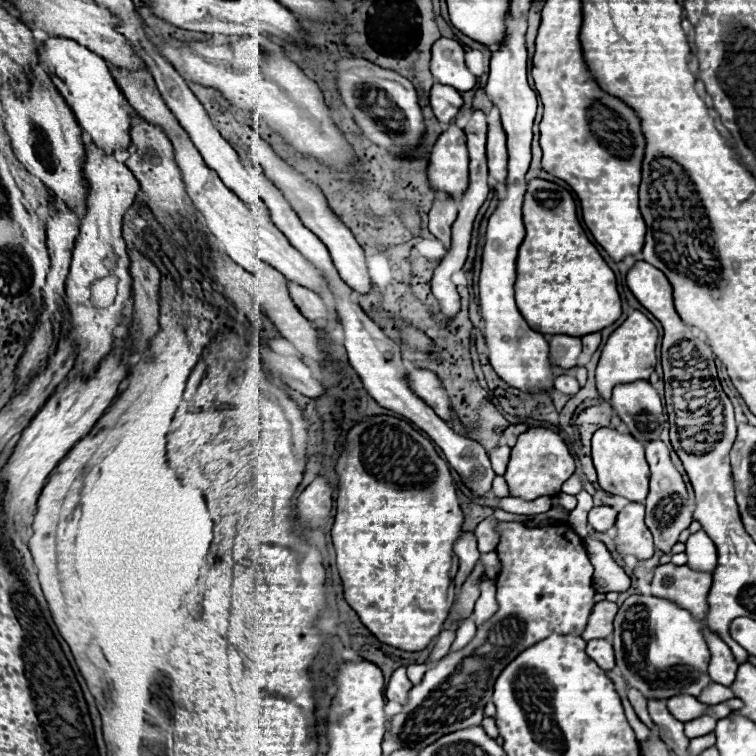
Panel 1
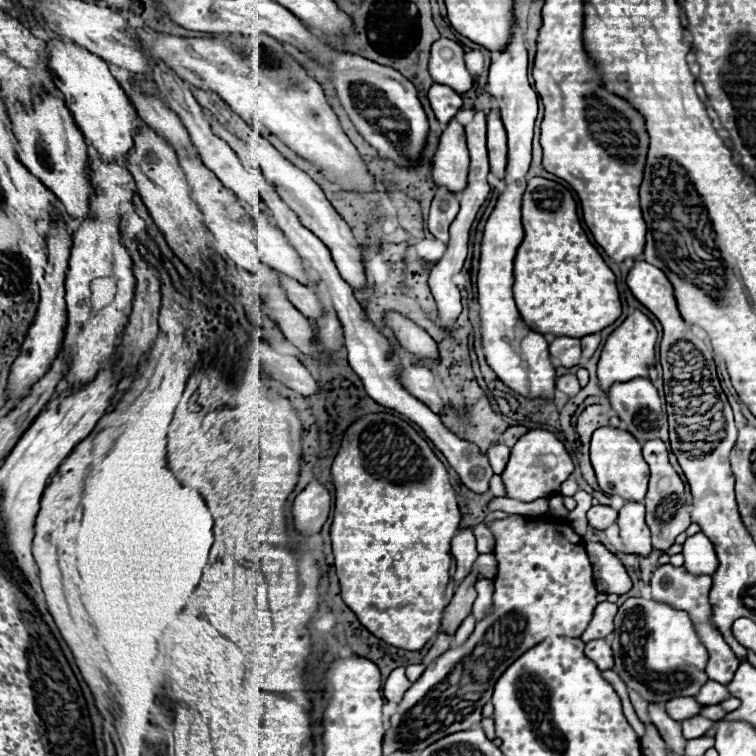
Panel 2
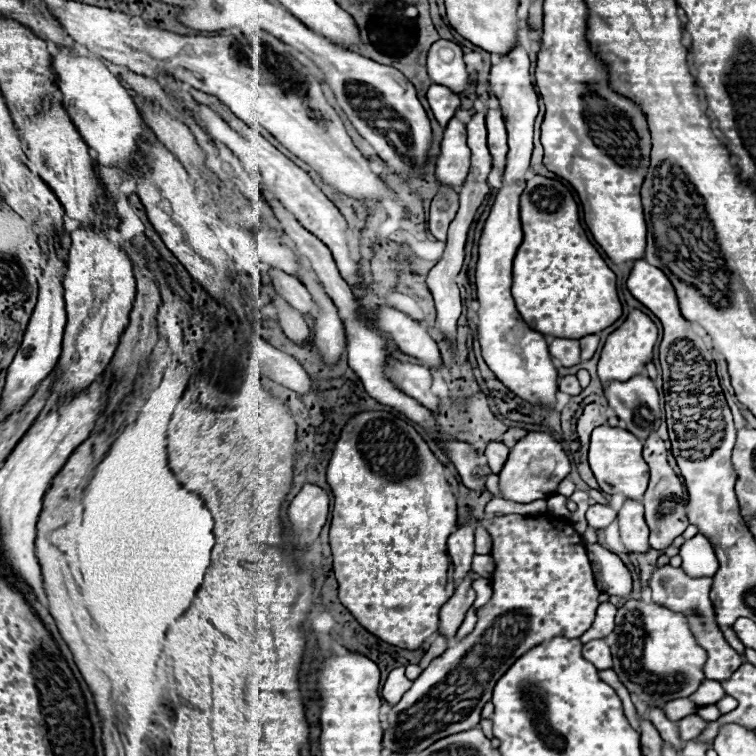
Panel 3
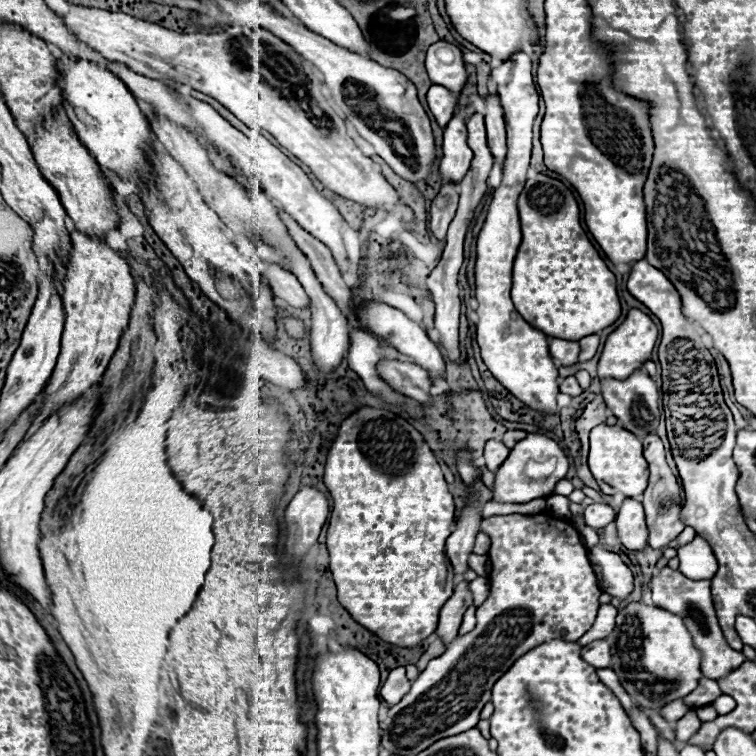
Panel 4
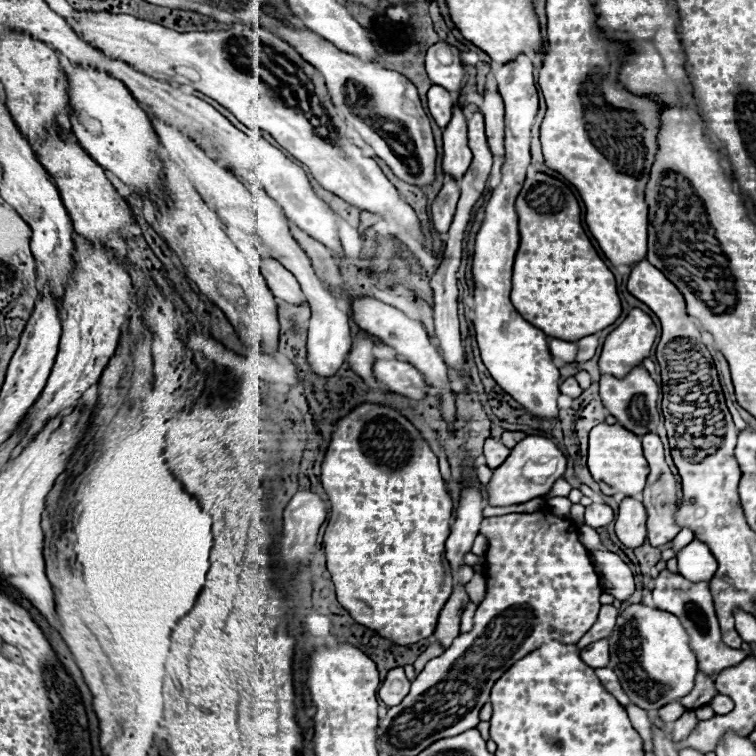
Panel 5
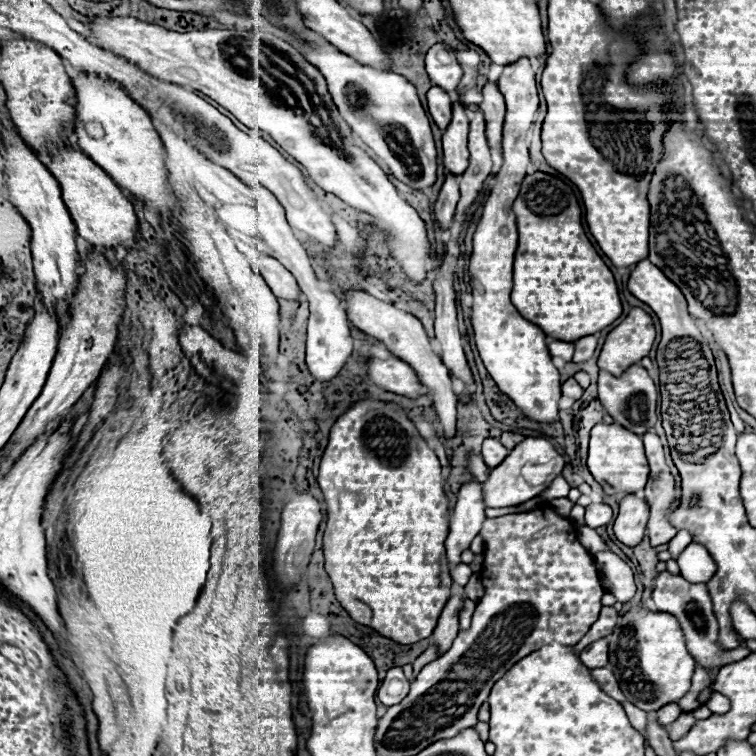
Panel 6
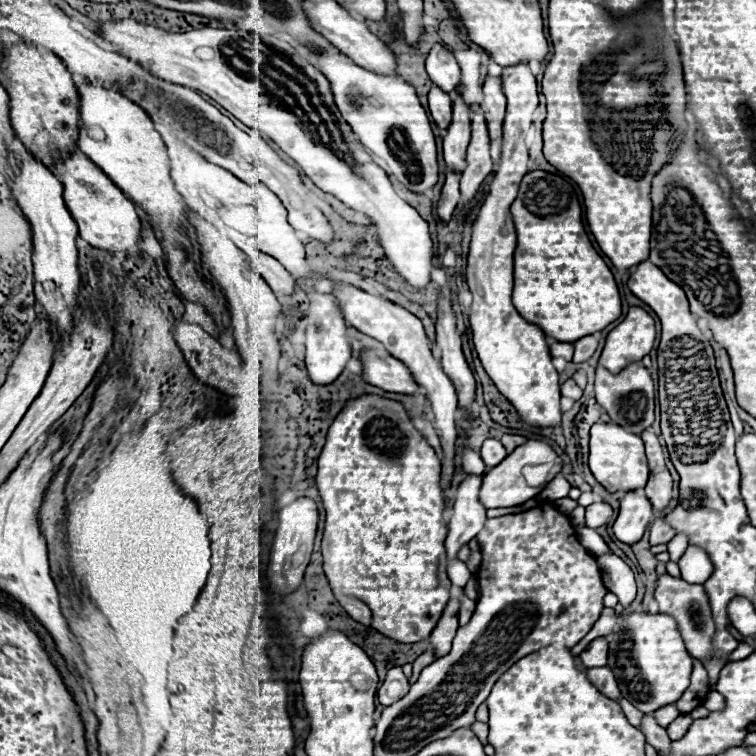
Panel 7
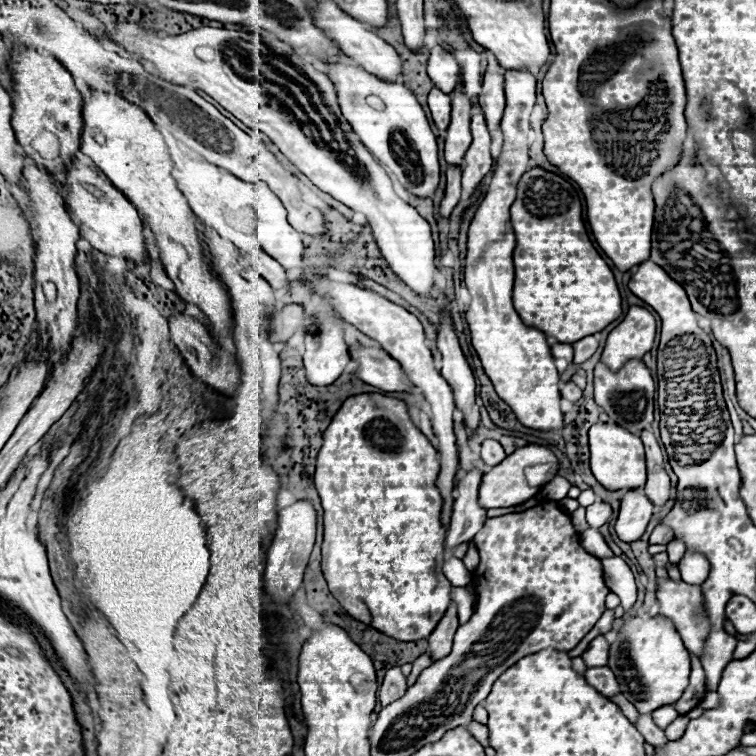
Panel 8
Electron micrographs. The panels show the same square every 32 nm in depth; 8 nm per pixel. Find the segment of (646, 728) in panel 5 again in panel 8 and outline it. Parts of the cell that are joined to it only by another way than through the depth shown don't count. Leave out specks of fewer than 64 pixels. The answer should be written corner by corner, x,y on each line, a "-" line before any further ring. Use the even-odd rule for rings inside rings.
618,694
618,696
610,698
610,700
614,700
614,702
622,708
622,712
626,714
626,718
628,718
632,724
636,724
636,720
638,720
638,716
640,716
640,714
638,714
638,710
636,710
636,708
634,708
634,706
632,706
632,704
622,696
622,694

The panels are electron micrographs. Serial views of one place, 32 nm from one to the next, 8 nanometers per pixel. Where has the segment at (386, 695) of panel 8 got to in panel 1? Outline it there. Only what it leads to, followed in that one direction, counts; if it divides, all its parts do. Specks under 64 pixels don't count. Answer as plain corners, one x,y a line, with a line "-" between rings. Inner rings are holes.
398,668
392,674
390,682
386,684
386,690
384,690
386,700
396,700
396,702
404,704
406,702
406,694
410,692
410,688
412,688
412,682
406,676
406,668

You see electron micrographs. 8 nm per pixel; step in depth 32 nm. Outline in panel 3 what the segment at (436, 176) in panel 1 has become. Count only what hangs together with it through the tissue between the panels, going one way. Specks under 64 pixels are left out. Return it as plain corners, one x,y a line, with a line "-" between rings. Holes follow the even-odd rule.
452,118
442,136
434,176
444,186
462,188
468,168
470,168
470,150
466,146
466,128
462,122

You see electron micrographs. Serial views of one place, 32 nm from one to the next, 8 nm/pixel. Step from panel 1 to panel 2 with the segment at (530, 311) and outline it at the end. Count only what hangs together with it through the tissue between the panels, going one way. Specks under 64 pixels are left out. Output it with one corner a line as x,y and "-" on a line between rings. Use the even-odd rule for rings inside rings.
532,178
522,198
522,224
524,224
526,236
514,260
514,278
516,278
514,298
526,324
540,334
578,336
578,338
596,334
606,326
614,324
622,314
616,276
606,266
604,258
600,256
600,252
588,240
584,228
580,226
572,192
552,180

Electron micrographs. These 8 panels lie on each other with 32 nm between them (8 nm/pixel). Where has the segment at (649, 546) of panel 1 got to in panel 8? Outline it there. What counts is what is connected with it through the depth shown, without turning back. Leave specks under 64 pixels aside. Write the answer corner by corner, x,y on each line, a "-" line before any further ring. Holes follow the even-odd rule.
630,490
622,498
620,506
620,516
616,520
616,534
622,542
636,542
644,534
650,518
652,518
652,508
654,504
644,496
644,492

